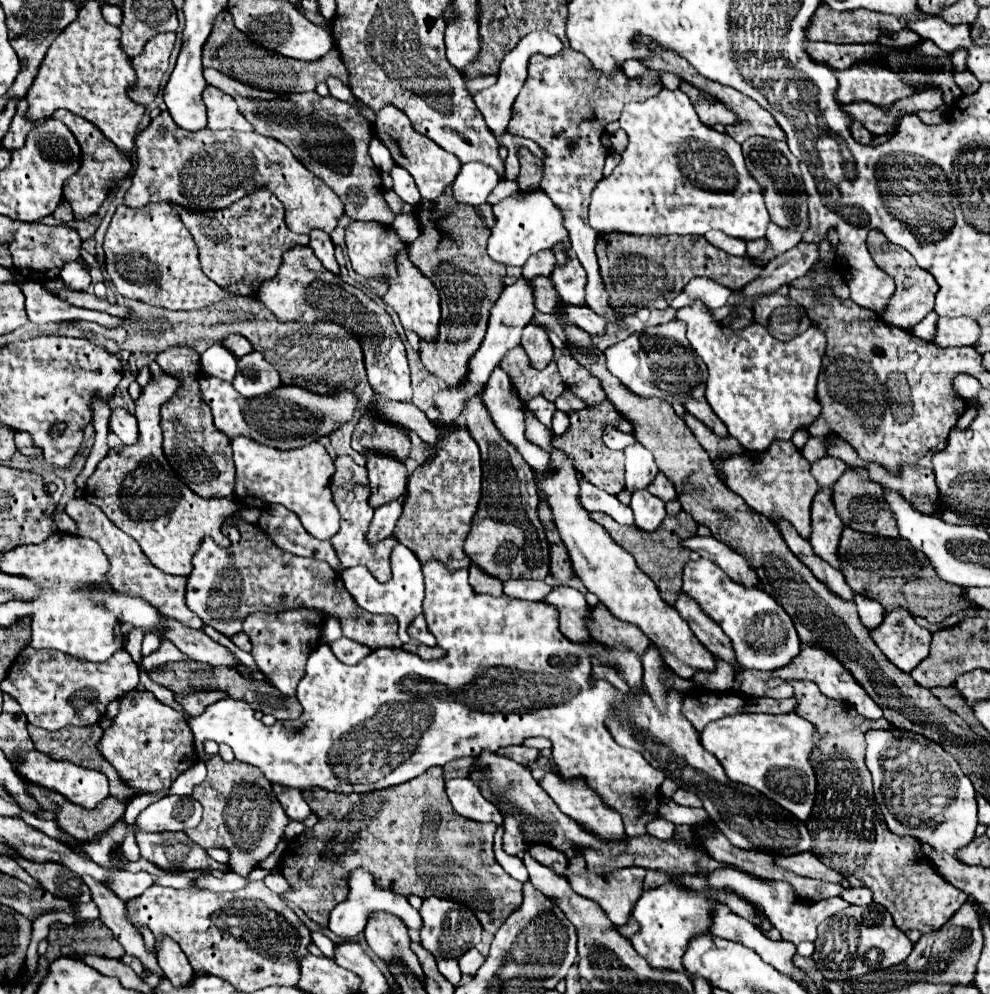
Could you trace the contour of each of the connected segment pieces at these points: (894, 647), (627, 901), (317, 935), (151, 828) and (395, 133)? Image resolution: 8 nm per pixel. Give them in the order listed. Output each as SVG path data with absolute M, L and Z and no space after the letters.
M904 608L884 612L882 624L870 630L870 636L882 654L902 672L912 672L928 656L932 640L932 632L918 626L914 616Z
M632 866L632 868L622 868L622 870L616 870L612 874L596 874L596 872L582 872L582 874L568 874L568 880L572 884L572 888L584 896L584 898L590 898L594 900L596 904L600 904L600 908L606 912L606 916L616 924L616 926L624 926L628 924L630 920L630 912L634 908L634 904L638 902L638 898L642 896L644 892L644 874L646 874L646 868L638 868L638 866Z
M314 932L312 934L312 942L324 952L324 956L334 958L334 942L330 938L326 938L322 932Z
M166 796L142 810L132 832L178 832L198 826L202 806L192 796Z
M386 104L378 112L374 126L376 126L376 136L390 148L394 162L404 166L414 176L422 198L436 200L446 190L446 186L454 182L454 176L458 174L458 168L462 166L458 158L414 130L411 121L401 110L394 108L392 104Z

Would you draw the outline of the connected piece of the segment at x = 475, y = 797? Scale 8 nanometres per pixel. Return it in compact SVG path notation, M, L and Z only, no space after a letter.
M470 778L448 780L446 794L460 816L476 822L496 822L498 826L502 824L502 814L498 812L496 804L486 800L478 784L474 784Z

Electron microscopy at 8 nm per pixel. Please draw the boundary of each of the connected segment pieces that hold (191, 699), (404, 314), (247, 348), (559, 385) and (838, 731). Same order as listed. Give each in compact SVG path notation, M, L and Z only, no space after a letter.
M202 690L202 692L186 694L186 696L174 694L176 702L178 702L178 704L184 708L184 712L190 714L190 716L200 716L200 714L204 712L204 708L208 708L210 704L214 704L214 702L226 698L226 696L228 696L226 692L204 692L204 690Z
M352 222L346 228L346 254L352 262L352 268L364 278L376 278L388 284L388 292L384 294L384 302L390 304L406 330L416 332L422 340L434 340L438 334L438 324L442 320L440 314L440 292L434 288L432 280L422 276L414 264L408 260L408 244L398 238L392 226L384 226L378 222Z
M228 334L226 336L226 348L230 348L232 352L234 352L234 356L238 356L238 358L242 358L244 354L250 354L254 348L252 348L252 344L250 344L250 340L246 340L244 336L238 336L238 334Z
M522 346L506 352L506 356L502 358L500 364L508 372L510 380L518 388L518 394L522 396L524 402L538 394L544 394L544 398L554 402L566 390L558 370L556 370L556 362L552 360L544 370L536 370L536 368L532 368Z
M792 682L792 686L794 686L794 698L798 698L798 708L794 712L798 716L810 720L820 732L820 740L818 740L818 746L812 756L812 760L814 760L812 766L814 766L816 778L818 778L814 812L842 812L838 818L832 818L828 814L818 814L808 822L808 830L812 836L812 854L818 856L818 860L822 860L832 870L840 872L850 886L868 886L874 892L874 902L888 908L888 912L894 916L894 924L902 932L908 932L908 930L934 932L934 930L942 928L942 924L946 924L958 912L958 908L962 904L966 904L966 900L970 896L966 896L966 892L954 888L948 880L944 880L936 872L932 860L928 856L924 856L924 852L920 850L918 840L908 838L908 836L894 836L886 828L886 822L876 812L878 806L874 804L874 796L872 796L872 776L864 764L864 754L866 754L864 736L872 728L884 728L884 730L892 728L890 722L886 718L866 720L864 716L858 716L858 712L854 710L852 704L842 704L840 700L826 698L814 682Z

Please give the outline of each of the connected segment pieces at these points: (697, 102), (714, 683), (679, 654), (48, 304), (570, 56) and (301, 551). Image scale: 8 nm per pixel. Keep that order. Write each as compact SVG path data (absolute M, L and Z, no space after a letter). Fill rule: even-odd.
M686 82L680 84L680 90L688 94L698 118L706 126L714 126L718 122L724 126L734 124L734 112L730 112L730 108L726 108L726 104L718 104L718 100L710 100L710 96L706 96L706 92L698 92L698 88L694 88L692 84L686 84Z
M716 658L716 670L714 672L696 672L692 680L698 682L700 686L708 688L708 690L726 692L734 686L734 678L736 678L734 668L730 668L730 664L726 664L724 660Z
M522 404L524 420L526 420L526 436L532 444L538 444L544 452L550 452L550 458L554 460L554 476L546 476L546 480L538 480L538 490L542 500L548 502L554 524L560 532L560 538L568 550L572 568L576 576L582 580L582 584L600 598L600 602L620 620L636 624L658 648L662 650L662 656L666 664L678 672L680 678L692 678L696 670L714 670L714 656L712 652L706 652L704 644L698 644L698 638L692 634L686 620L676 612L676 608L668 606L656 584L638 568L636 560L626 552L622 546L618 546L610 534L590 518L590 512L578 504L578 482L580 472L574 470L574 462L558 448L554 448L554 432L546 428L534 412L526 412L526 404Z
M28 282L26 286L22 286L22 292L26 296L28 318L34 324L64 322L64 320L92 320L92 322L98 322L102 326L118 326L120 324L118 318L114 318L106 312L76 308L76 306L52 296L38 282Z
M564 46L564 50L556 56L534 54L528 62L528 78L524 88L514 100L512 118L508 124L510 134L526 136L538 142L548 158L544 160L544 178L540 188L564 210L566 228L570 232L572 250L582 262L588 284L586 284L586 306L598 312L598 316L606 316L610 322L624 322L626 316L608 304L608 292L602 284L598 258L596 258L596 240L598 232L588 226L588 204L590 194L596 184L602 180L604 160L608 156L608 148L602 146L600 136L604 134L604 126L612 120L618 120L624 104L628 102L644 102L650 96L656 96L662 90L660 78L656 72L648 72L640 78L628 78L624 72L600 74L594 72L580 52ZM568 140L574 140L576 146L568 148Z
M272 504L270 508L264 508L262 516L258 518L256 524L260 528L264 528L282 550L288 550L296 556L324 560L336 570L336 574L342 572L338 554L334 552L332 544L316 540L314 536L310 536L302 528L298 516L294 516L294 512L290 512L288 508L282 508L280 504Z

